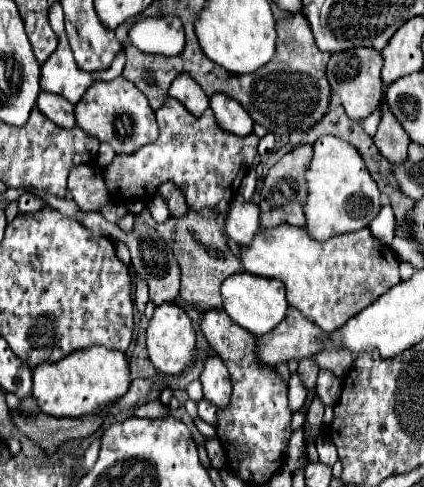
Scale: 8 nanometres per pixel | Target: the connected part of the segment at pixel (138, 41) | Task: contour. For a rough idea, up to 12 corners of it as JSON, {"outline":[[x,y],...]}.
{"outline":[[149,17],[129,41],[143,53],[179,55],[181,19]]}

